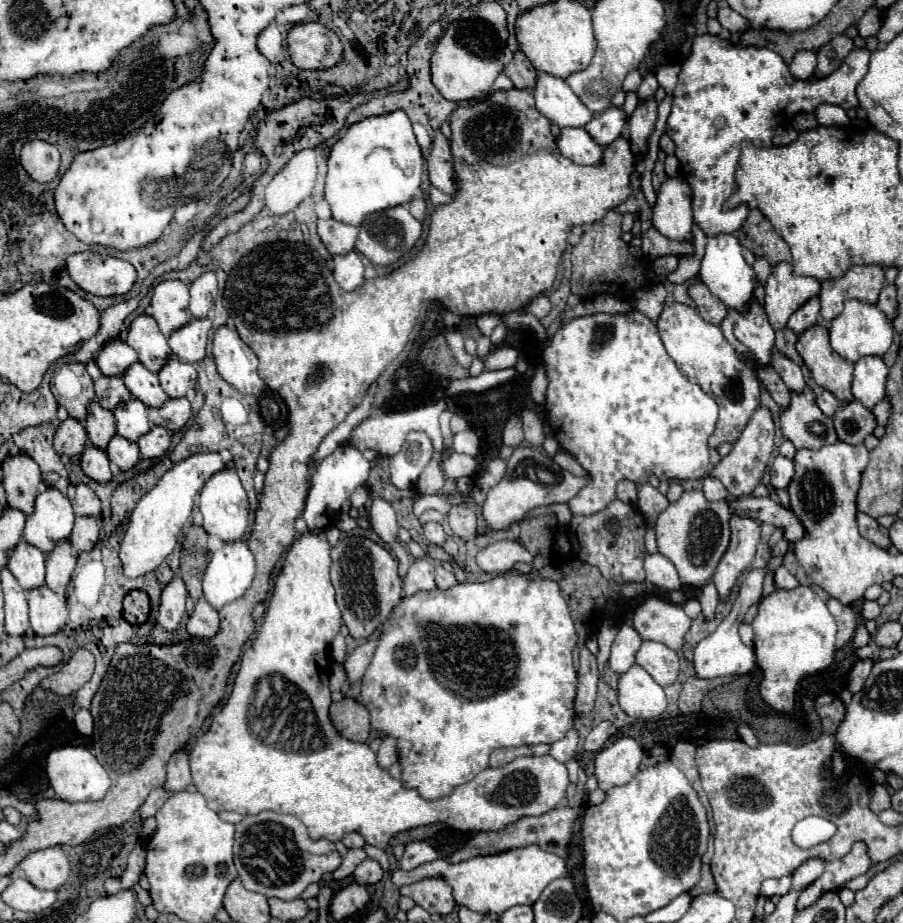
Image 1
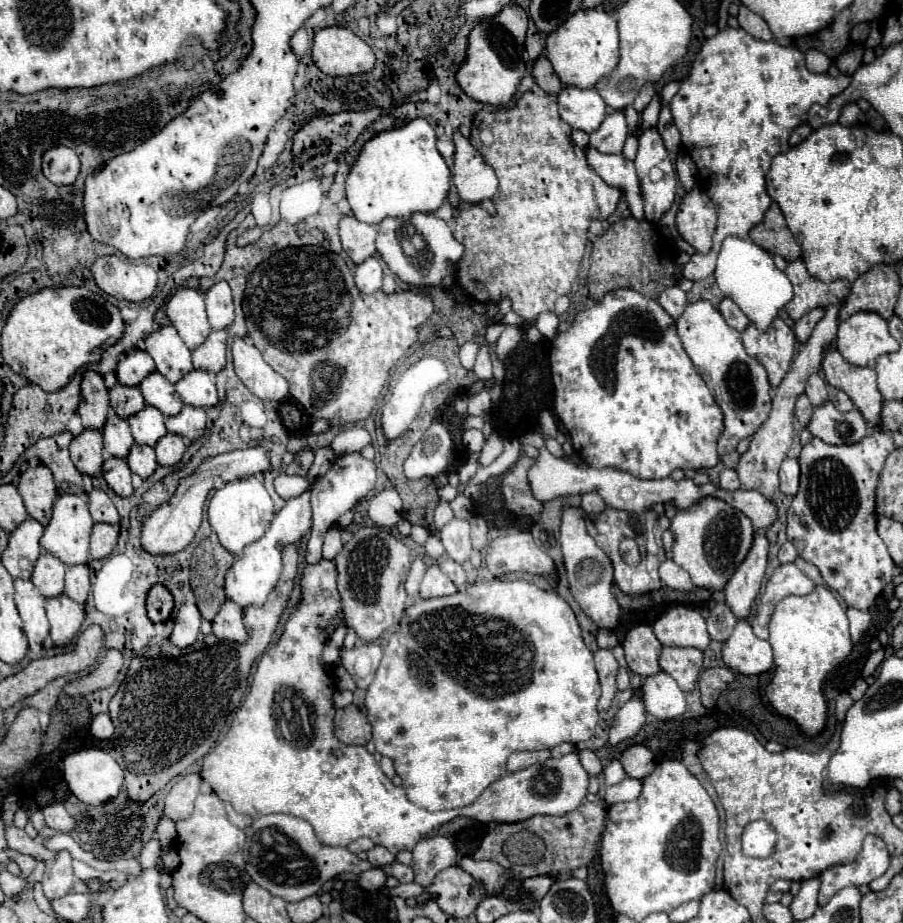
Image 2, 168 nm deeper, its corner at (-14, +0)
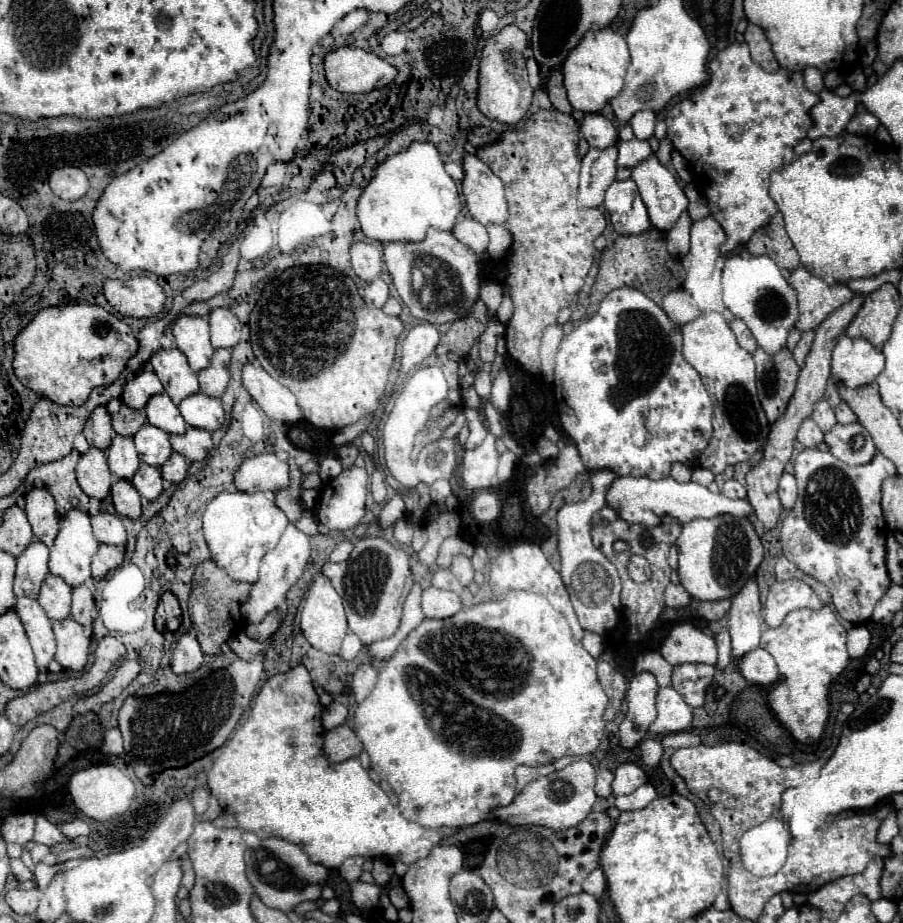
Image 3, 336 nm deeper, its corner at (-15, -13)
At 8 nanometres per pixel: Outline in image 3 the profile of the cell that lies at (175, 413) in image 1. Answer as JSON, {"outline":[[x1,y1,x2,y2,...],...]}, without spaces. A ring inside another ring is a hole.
{"outline":[[187,427,185,435,171,435,171,447,189,461,203,461,213,449,213,441,209,431]]}

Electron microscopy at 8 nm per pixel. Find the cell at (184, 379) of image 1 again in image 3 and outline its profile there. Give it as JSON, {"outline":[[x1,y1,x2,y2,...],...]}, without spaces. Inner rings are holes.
{"outline":[[195,393,195,395,189,395,187,399,183,399,179,403,179,411,189,427,205,429,211,433,217,431,225,421,221,399,209,397,203,393]]}

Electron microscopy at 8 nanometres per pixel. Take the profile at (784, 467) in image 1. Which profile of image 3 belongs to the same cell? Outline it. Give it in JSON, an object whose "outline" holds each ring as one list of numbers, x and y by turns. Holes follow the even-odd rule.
{"outline":[[783,473,781,481,779,481,779,499,781,499,785,509,791,509,795,505,797,483,795,483,795,477,789,475,789,473]]}

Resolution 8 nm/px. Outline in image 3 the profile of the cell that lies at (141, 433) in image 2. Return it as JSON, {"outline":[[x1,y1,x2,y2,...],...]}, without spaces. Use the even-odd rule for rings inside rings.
{"outline":[[145,423,137,433,135,433,135,447,139,451,139,457,143,463,153,465,153,467,161,467,173,453,171,445,169,445,169,433,165,433,163,429]]}

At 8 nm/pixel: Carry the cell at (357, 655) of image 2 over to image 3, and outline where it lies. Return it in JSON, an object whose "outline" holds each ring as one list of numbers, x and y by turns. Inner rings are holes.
{"outline":[[361,665,353,675,353,697,357,703,361,703,375,687,377,683,377,671,371,665]]}

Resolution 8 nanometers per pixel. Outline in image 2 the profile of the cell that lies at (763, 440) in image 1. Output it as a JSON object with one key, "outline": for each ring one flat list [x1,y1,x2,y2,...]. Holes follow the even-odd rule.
{"outline":[[828,306,824,318,816,324,812,336,808,338,808,342,802,346,802,350,798,352,798,356,794,358,788,374,784,376,784,380,780,382,780,386,776,386,772,390,772,412,768,416,768,420,750,436,750,448,746,454,740,456,740,462,736,466,738,478,742,482,742,488,746,490,758,490,764,496,772,496,778,488,778,470,782,460,786,458,786,452,792,444,792,416,794,416,794,402,800,394,804,394,804,384,806,378,814,372,820,370,820,362,822,362,822,354,824,350,836,340,836,328,838,328,838,308,840,306]]}

